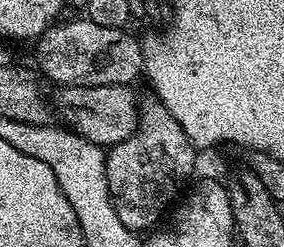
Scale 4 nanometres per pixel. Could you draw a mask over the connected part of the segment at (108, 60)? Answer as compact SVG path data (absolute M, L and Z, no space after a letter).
M79 17L79 19L70 19L67 23L61 21L55 22L46 28L36 40L34 55L38 58L37 70L43 76L54 82L54 85L63 87L95 87L96 85L116 85L124 83L133 84L137 75L143 74L142 66L142 45L136 38L133 39L126 29L104 29L104 25L96 25L90 19Z

